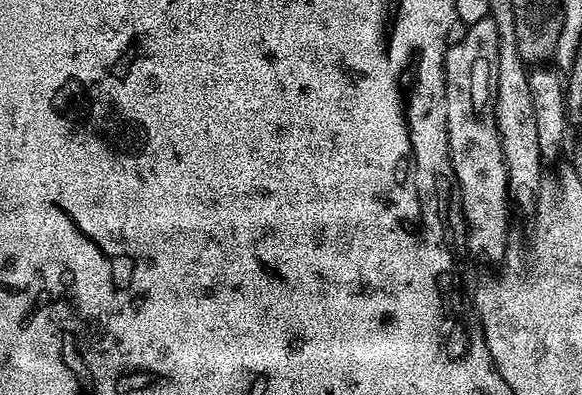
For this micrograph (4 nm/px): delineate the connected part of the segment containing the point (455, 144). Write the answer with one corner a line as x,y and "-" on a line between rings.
485,17
480,23
468,25
468,35
460,43
446,51
446,130
450,148
450,166
454,172
456,201
462,204
462,217
466,220
466,245
474,257
482,261
501,262
506,250
506,160
502,158
500,139
494,122
494,97
496,75
500,67
500,35
496,35
496,23

